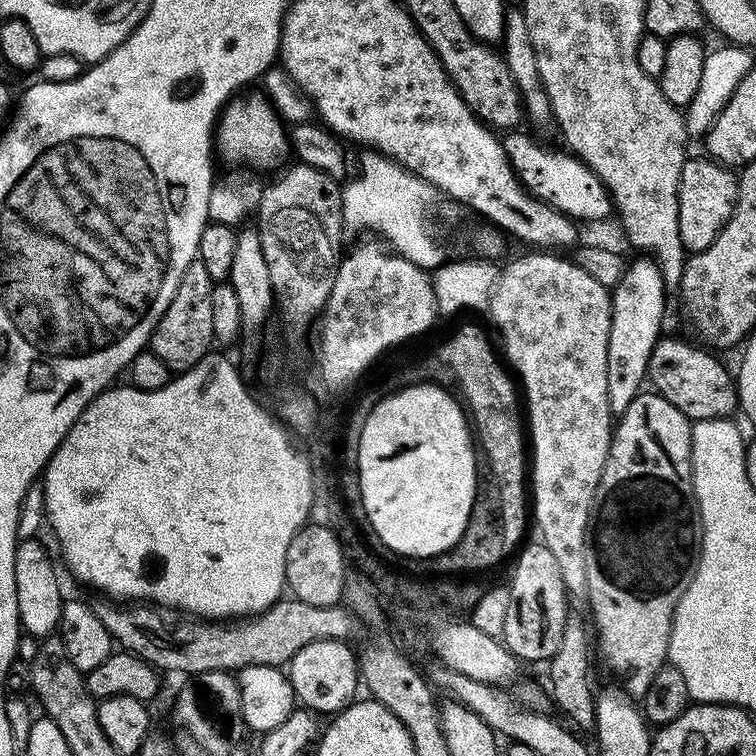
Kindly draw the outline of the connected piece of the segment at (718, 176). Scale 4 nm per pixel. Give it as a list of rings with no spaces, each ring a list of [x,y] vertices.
[[[691,157],[685,161],[679,184],[679,238],[685,251],[701,252],[708,249],[722,226],[732,216],[736,205],[738,176],[729,167],[710,158]]]

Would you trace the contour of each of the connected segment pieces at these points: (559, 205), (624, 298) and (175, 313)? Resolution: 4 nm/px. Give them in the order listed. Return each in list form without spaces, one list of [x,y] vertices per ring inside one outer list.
[[[524,130],[509,131],[502,143],[514,174],[524,189],[543,204],[551,204],[577,222],[604,220],[608,215],[613,215],[612,197],[608,195],[604,183],[580,161],[579,156],[568,150],[554,152],[550,148],[543,148],[538,141],[531,140]]]
[[[640,258],[625,267],[622,278],[611,289],[612,294],[612,321],[610,322],[610,346],[606,354],[606,398],[610,402],[610,410],[613,417],[619,418],[634,402],[634,398],[640,395],[648,379],[648,363],[654,346],[662,338],[660,327],[664,324],[664,292],[666,285],[660,268],[651,258]]]
[[[199,258],[193,260],[182,274],[178,290],[174,290],[174,298],[170,298],[170,306],[166,306],[162,318],[154,326],[147,347],[173,373],[179,374],[194,367],[201,358],[209,355],[211,348],[208,347],[213,347],[213,311],[210,304],[213,285],[204,263]]]

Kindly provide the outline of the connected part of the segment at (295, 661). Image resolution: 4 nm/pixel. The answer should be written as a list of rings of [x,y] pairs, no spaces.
[[[323,640],[310,642],[310,646],[302,646],[302,650],[294,654],[291,664],[287,665],[286,675],[292,681],[295,699],[299,703],[301,700],[305,709],[317,714],[335,714],[344,711],[357,699],[358,656],[348,646],[342,640]]]

